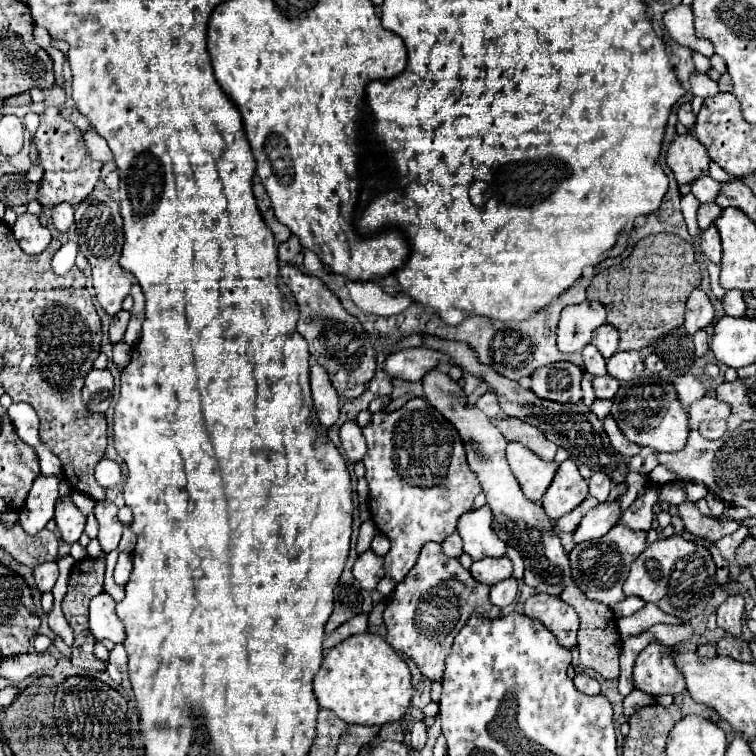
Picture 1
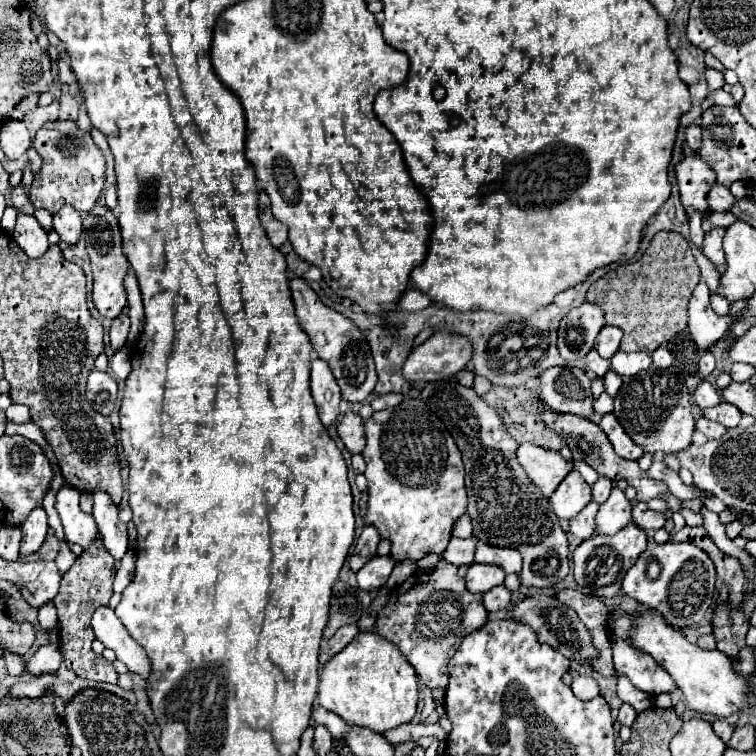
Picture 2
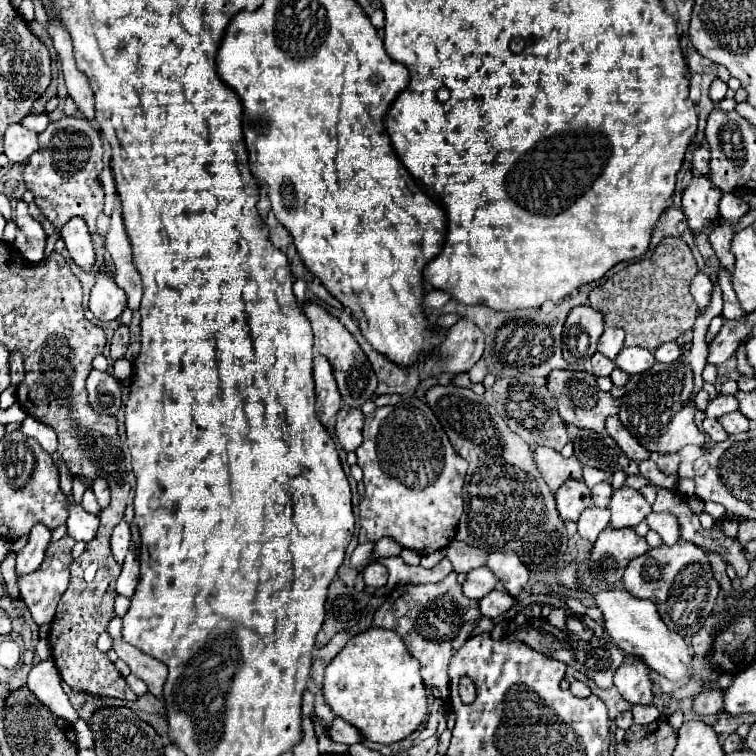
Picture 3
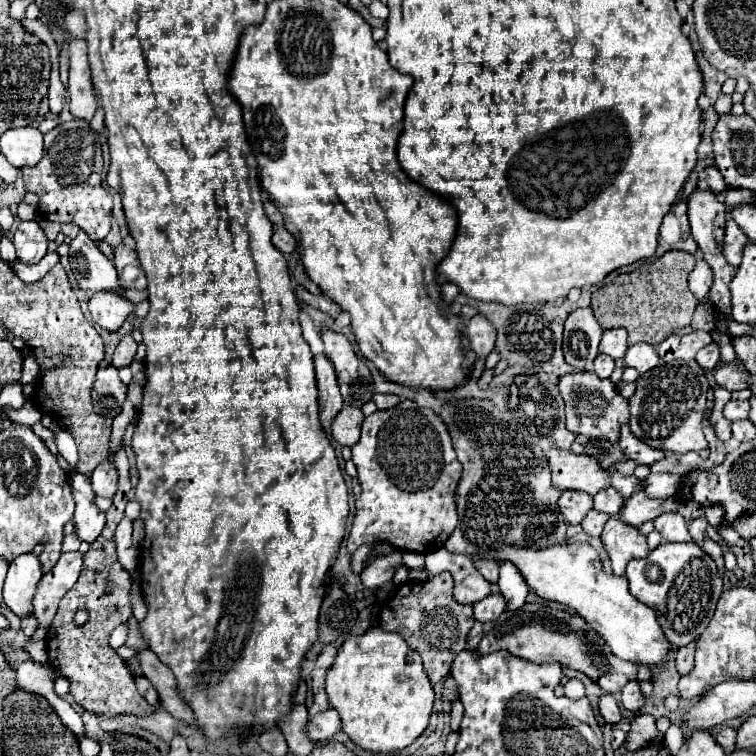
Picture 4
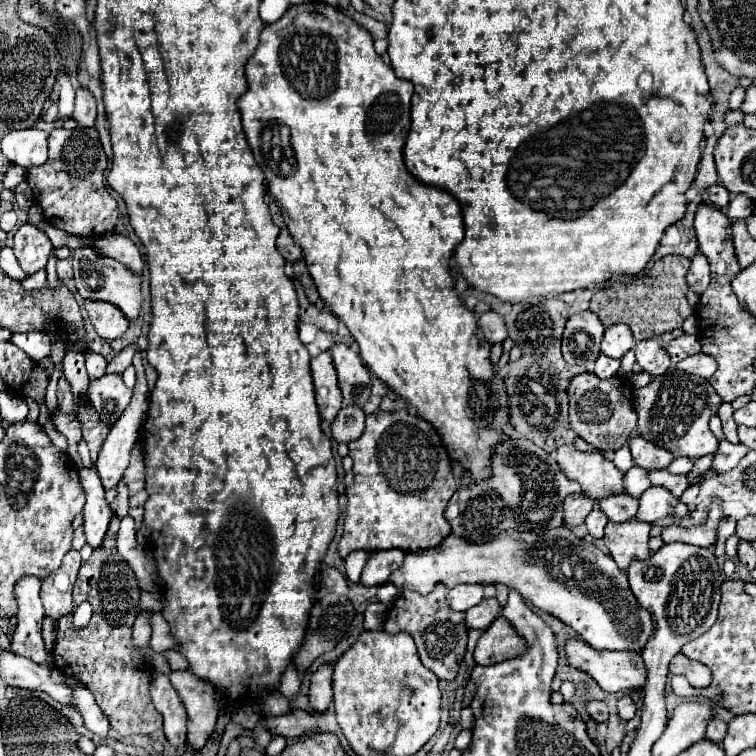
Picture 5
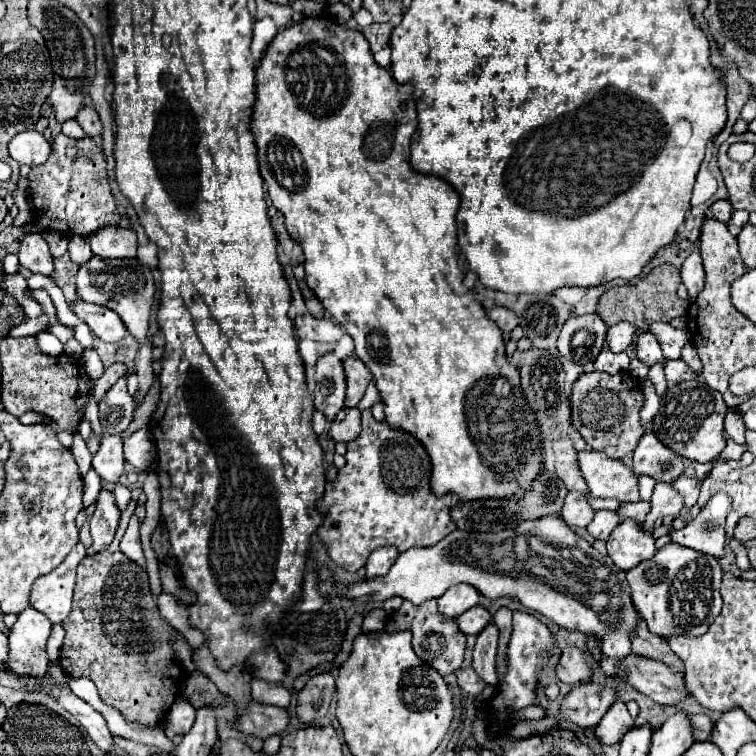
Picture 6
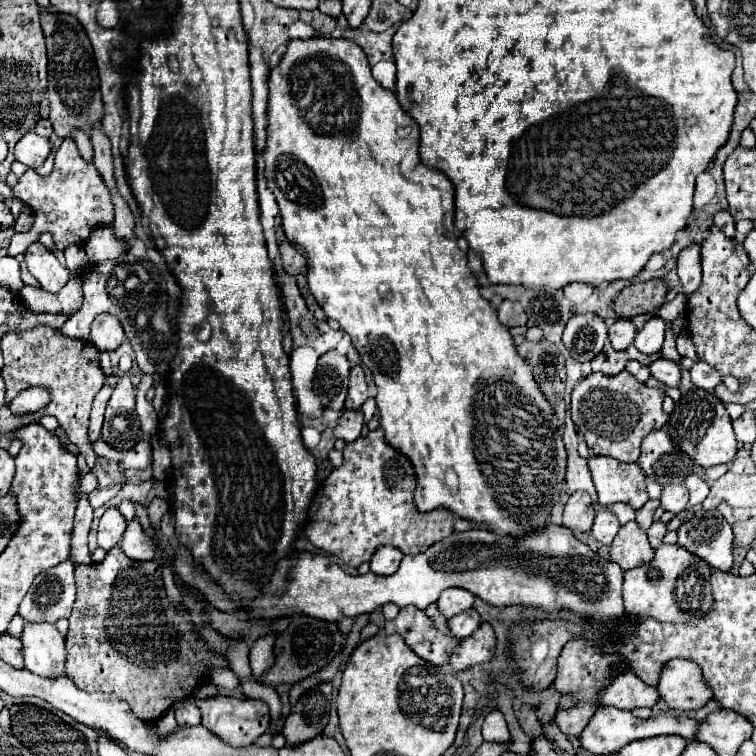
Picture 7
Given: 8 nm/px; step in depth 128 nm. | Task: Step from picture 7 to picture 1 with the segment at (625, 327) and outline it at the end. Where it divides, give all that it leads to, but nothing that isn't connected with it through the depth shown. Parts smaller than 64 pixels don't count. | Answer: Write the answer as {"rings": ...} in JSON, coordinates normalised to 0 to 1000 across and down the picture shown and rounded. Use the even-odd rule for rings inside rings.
{"rings":[[[799,429],[799,431],[788,434],[788,439],[783,442],[783,455],[804,476],[817,463],[817,439],[815,439],[815,434],[810,434],[807,429]]]}

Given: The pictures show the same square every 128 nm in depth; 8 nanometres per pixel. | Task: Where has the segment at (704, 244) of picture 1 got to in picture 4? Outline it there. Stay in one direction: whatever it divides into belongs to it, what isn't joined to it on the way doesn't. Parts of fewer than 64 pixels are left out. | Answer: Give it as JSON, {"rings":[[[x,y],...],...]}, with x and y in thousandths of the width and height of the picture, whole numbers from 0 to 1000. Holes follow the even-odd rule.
{"rings":[[[963,288],[960,296],[960,315],[958,315],[958,339],[968,352],[976,352],[981,344],[981,331],[989,323],[989,312],[984,312],[984,307],[976,302],[976,296]]]}

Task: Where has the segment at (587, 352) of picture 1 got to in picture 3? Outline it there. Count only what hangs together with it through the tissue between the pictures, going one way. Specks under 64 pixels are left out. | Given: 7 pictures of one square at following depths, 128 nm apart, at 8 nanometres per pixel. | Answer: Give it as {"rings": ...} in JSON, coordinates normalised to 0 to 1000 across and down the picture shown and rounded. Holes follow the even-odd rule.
{"rings":[[[788,466],[788,468],[783,471],[780,481],[783,481],[783,492],[786,492],[788,497],[807,497],[810,489],[815,487],[815,481],[812,481],[807,474],[802,474],[799,468],[794,468],[794,466]]]}

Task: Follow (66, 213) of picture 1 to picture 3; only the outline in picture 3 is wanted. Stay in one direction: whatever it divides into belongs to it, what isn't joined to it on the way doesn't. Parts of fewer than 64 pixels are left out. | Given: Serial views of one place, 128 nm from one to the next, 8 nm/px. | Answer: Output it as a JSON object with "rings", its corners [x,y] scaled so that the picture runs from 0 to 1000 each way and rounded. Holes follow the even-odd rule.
{"rings":[[[106,288],[90,291],[90,296],[82,302],[82,315],[87,320],[87,331],[90,331],[93,341],[111,360],[122,360],[122,352],[127,347],[127,336],[124,336],[122,312],[119,312],[111,291],[106,291]]]}

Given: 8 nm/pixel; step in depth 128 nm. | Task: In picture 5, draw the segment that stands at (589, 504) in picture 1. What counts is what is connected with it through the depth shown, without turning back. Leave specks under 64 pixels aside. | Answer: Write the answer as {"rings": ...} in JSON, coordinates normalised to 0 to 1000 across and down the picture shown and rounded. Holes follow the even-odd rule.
{"rings":[[[786,672],[780,677],[780,683],[775,685],[775,698],[778,704],[786,709],[786,712],[796,712],[799,709],[799,696],[804,693],[804,683],[794,675],[794,672]]]}

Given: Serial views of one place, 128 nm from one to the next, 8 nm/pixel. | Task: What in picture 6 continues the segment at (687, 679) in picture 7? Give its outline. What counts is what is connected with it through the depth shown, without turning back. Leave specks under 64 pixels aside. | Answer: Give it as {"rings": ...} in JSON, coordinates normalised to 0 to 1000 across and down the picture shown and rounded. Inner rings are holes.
{"rings":[[[833,865],[820,878],[820,894],[825,889],[831,889],[828,905],[860,921],[868,931],[892,934],[910,921],[905,910],[905,889],[894,889],[878,876]]]}

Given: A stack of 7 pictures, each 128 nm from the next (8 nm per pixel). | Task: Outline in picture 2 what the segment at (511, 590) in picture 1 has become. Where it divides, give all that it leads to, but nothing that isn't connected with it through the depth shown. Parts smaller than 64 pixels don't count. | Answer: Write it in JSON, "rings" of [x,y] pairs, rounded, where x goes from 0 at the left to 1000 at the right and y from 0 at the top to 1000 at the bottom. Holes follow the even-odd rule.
{"rings":[[[667,775],[651,778],[646,786],[640,786],[640,804],[646,810],[659,810],[675,799],[675,783]]]}

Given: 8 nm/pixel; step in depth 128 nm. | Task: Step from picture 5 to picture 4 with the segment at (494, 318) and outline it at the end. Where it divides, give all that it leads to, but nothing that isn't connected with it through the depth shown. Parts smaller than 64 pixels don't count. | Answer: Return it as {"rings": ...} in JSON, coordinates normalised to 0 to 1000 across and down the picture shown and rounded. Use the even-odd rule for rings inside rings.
{"rings":[[[632,415],[616,429],[616,444],[622,450],[622,460],[630,466],[632,474],[646,471],[653,463],[656,434],[651,434],[651,426],[640,418]]]}

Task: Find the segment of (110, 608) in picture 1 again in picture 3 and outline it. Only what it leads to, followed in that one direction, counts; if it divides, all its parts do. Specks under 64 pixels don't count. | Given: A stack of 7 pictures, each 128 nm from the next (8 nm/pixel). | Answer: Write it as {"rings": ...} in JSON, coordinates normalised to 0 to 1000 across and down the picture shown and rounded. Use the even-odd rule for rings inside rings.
{"rings":[[[148,817],[146,825],[143,825],[143,836],[151,844],[151,860],[153,860],[156,870],[161,870],[172,881],[177,894],[183,894],[185,899],[190,899],[196,905],[196,913],[206,923],[212,923],[214,915],[217,915],[220,897],[222,897],[220,878],[214,878],[212,873],[190,865],[188,860],[180,860],[175,852],[164,849],[161,839],[159,839],[159,831],[161,831],[159,817]]]}

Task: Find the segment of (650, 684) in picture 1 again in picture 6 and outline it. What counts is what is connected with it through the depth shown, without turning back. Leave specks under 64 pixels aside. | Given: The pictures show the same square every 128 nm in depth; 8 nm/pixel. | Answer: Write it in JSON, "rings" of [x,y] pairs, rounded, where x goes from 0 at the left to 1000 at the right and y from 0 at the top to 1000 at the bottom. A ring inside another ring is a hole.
{"rings":[[[823,926],[812,929],[799,950],[786,960],[786,974],[796,984],[817,984],[831,966],[841,963],[839,950],[831,944],[828,931]]]}

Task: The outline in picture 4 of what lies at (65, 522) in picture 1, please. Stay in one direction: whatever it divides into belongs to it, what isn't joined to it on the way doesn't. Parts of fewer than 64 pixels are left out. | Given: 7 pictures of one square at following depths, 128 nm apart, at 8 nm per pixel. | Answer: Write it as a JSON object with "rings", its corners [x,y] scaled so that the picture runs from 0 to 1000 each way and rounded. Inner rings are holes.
{"rings":[[[99,624],[93,632],[93,640],[95,653],[101,659],[101,677],[98,677],[101,706],[111,717],[124,717],[140,693],[140,683],[124,667],[127,653],[124,653],[120,636],[114,628]]]}

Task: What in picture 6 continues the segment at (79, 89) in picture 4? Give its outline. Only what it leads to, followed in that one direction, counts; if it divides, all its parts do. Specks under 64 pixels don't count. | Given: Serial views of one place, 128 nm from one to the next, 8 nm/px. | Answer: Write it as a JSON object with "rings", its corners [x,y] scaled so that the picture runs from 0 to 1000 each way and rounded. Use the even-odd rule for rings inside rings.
{"rings":[[[111,140],[111,143],[103,148],[101,161],[108,167],[108,172],[114,175],[116,183],[124,183],[127,188],[135,183],[135,161],[132,161],[132,156],[127,153],[127,146],[122,146],[119,140]]]}

